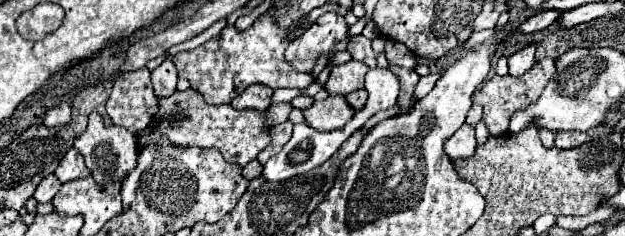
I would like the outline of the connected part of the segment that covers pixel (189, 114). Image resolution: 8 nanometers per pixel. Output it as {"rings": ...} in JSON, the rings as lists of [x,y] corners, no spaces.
{"rings":[[[190,88],[186,92],[174,92],[170,98],[160,98],[160,108],[152,124],[156,128],[150,134],[146,136],[144,132],[138,134],[140,148],[154,142],[162,134],[166,134],[170,142],[178,146],[196,144],[200,148],[218,148],[226,162],[238,164],[242,168],[270,144],[270,134],[268,134],[268,128],[264,126],[264,112],[234,110],[230,104],[210,106],[204,102],[204,98],[198,92]]]}

